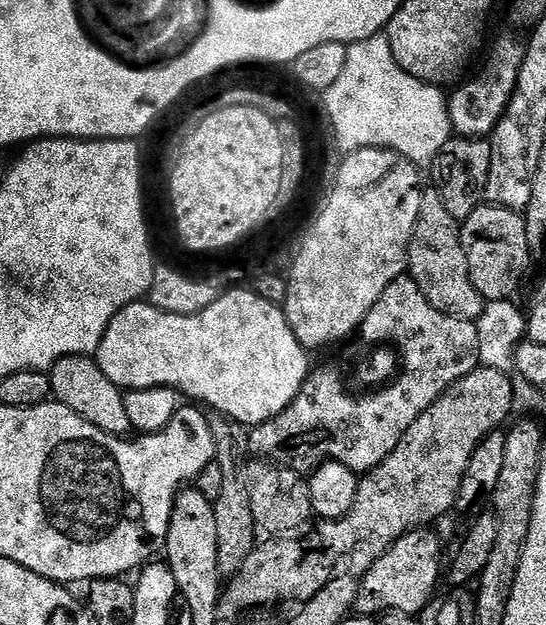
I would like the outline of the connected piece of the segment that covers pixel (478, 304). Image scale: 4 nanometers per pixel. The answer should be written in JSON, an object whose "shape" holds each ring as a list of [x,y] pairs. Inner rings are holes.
{"shape":[[[425,188],[420,198],[418,223],[408,248],[407,272],[412,281],[418,283],[422,295],[426,295],[428,302],[438,307],[438,311],[476,322],[486,302],[474,283],[470,283],[470,267],[466,263],[466,251],[460,238],[461,222],[456,221],[450,211],[446,211],[439,188],[431,188]]]}

